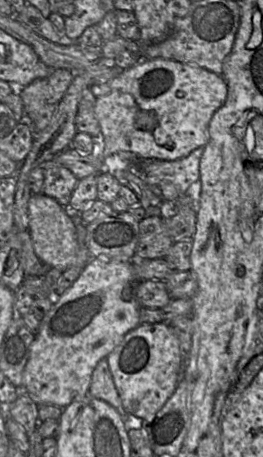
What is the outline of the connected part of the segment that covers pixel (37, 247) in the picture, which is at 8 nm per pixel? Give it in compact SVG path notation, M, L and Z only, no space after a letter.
M43 193L32 194L29 203L29 232L34 252L39 260L50 268L61 272L76 265L79 248L77 229L72 218L66 214L64 207L52 197Z

